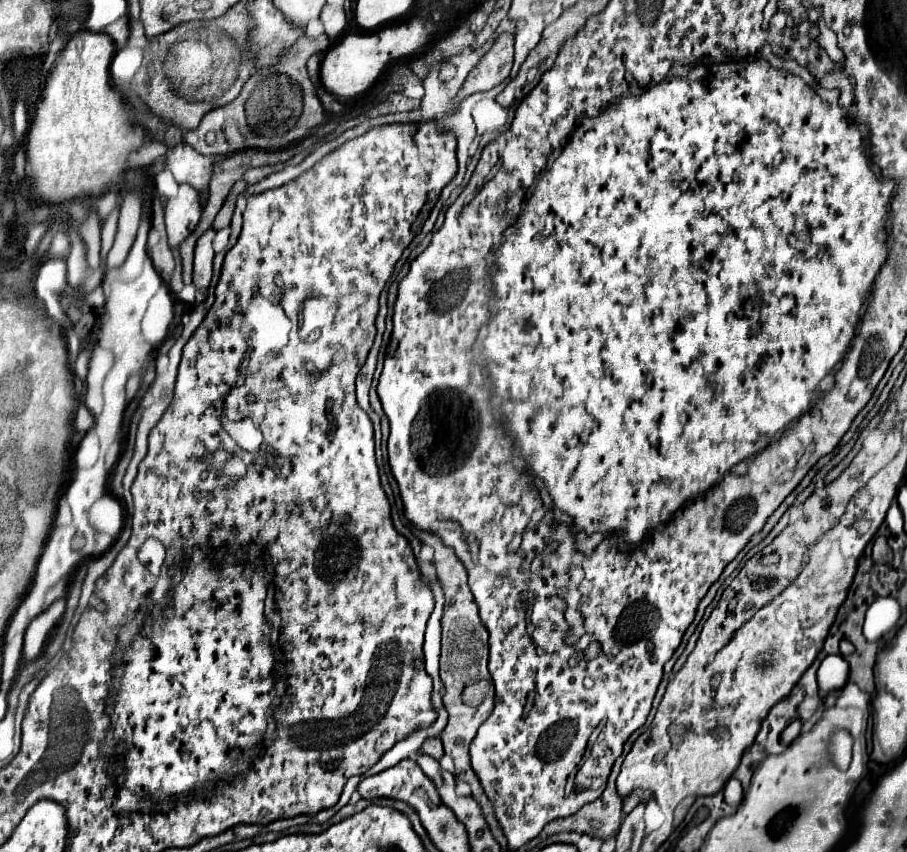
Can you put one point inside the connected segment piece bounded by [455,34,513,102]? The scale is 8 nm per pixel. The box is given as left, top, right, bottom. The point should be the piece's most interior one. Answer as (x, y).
(494, 67)

